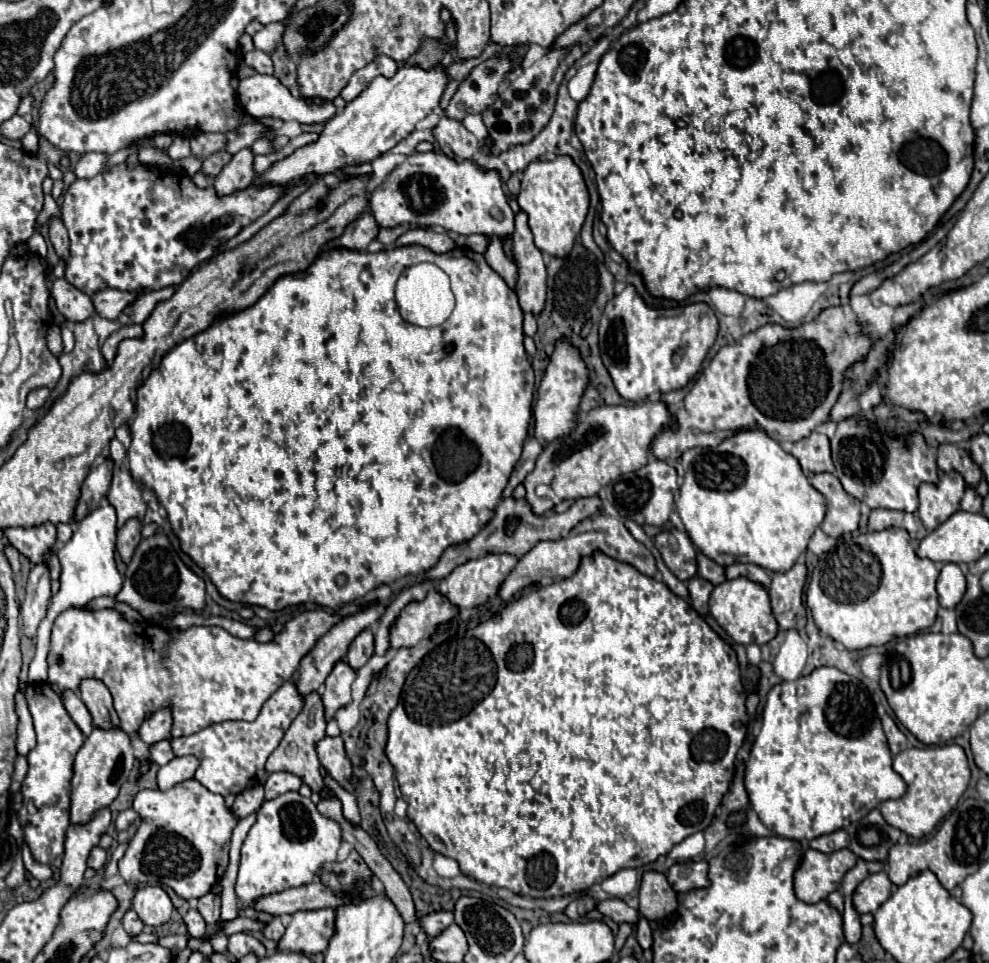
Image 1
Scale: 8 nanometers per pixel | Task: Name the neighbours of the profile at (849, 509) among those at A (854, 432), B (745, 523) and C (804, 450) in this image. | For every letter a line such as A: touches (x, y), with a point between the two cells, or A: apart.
A: touches (845, 490)
B: touches (823, 497)
C: touches (822, 472)

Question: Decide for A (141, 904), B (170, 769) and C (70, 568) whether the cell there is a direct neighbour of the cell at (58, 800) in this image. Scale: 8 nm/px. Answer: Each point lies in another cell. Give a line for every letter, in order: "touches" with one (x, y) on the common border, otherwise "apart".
A: apart
B: apart
C: touches (37, 682)

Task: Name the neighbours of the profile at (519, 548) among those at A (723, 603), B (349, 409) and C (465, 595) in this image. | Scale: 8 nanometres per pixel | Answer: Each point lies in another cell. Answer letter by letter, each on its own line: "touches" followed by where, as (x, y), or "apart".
A: apart
B: touches (463, 541)
C: touches (478, 557)

